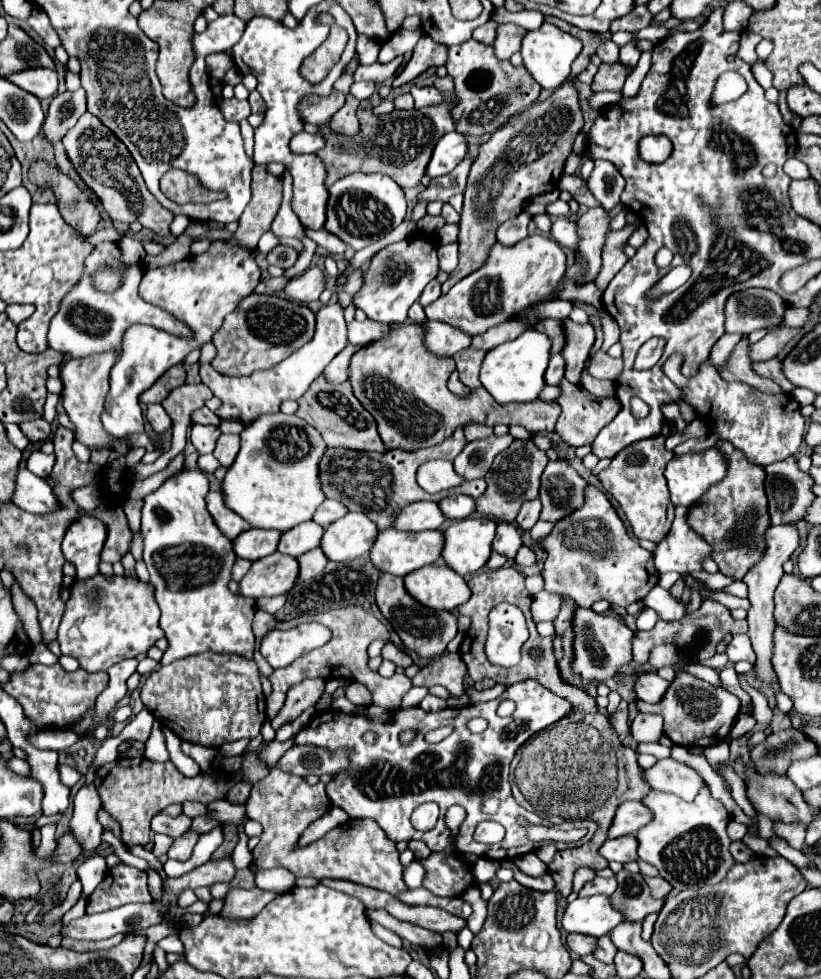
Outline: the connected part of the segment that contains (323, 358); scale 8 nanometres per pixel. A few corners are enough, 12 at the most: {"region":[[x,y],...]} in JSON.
{"region":[[344,308],[276,368],[230,378],[200,364],[220,420],[248,424],[298,400],[346,344]]}

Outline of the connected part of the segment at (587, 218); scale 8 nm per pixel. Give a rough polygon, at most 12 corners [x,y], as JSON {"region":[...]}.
{"region":[[588,208],[578,220],[578,256],[586,262],[584,284],[602,266],[610,218]]}

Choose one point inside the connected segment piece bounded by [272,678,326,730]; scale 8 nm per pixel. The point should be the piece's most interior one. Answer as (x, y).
(304, 694)

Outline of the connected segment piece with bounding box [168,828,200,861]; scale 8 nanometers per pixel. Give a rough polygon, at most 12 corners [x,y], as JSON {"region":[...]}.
{"region":[[190,828],[174,840],[168,858],[188,860],[198,838]]}

